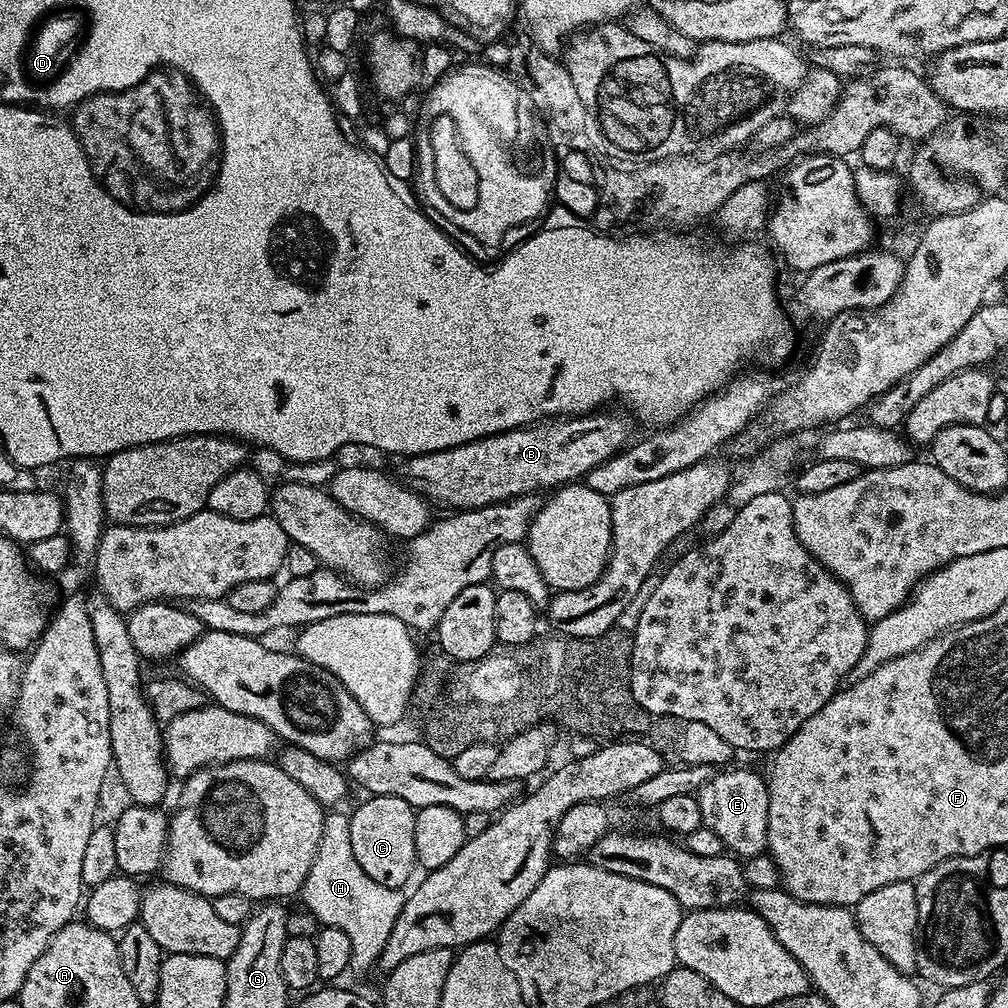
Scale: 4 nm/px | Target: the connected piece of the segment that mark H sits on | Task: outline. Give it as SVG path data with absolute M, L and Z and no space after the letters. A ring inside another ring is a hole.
M330 812L325 815L319 848L304 879L300 898L323 927L345 931L351 948L349 971L364 974L375 967L394 922L401 913L406 894L403 889L379 885L362 870L350 845L349 815Z

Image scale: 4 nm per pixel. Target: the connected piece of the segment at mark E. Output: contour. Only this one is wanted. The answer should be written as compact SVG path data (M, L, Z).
M731 768L717 771L710 782L706 782L694 793L698 810L702 810L702 825L718 834L729 853L740 858L758 856L768 846L768 781L761 773L759 776L748 768Z

